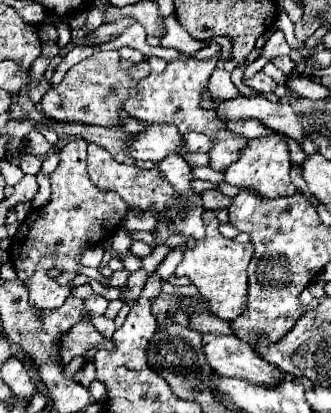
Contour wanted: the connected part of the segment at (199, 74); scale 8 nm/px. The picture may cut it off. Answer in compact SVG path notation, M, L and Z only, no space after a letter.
M213 56L207 60L181 58L171 62L163 74L149 74L145 80L141 80L137 86L137 94L123 104L123 110L139 122L153 124L153 118L157 118L165 124L177 126L179 134L201 132L209 136L215 144L219 144L219 158L209 158L209 168L217 172L225 172L227 166L239 158L239 152L247 146L249 140L227 130L227 124L217 118L217 110L205 110L201 106L201 98L207 92L207 80L213 74L219 58L221 56Z

